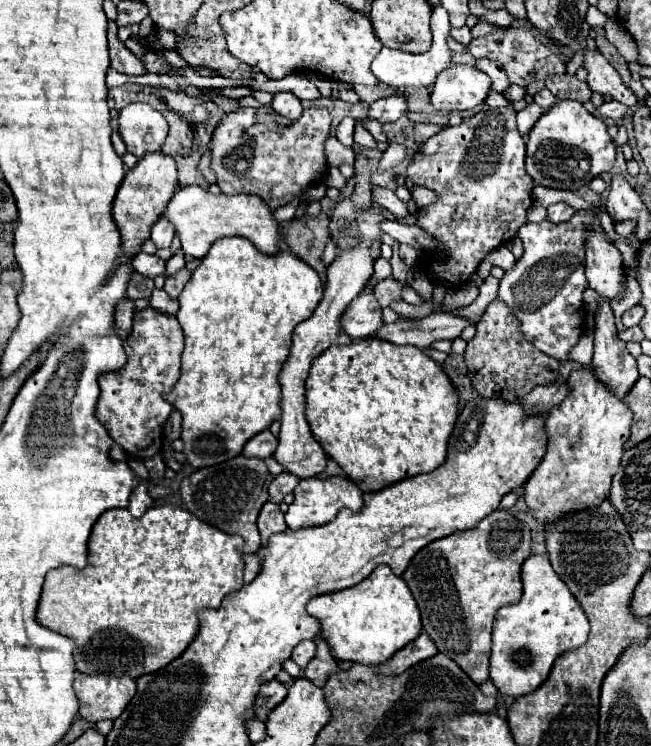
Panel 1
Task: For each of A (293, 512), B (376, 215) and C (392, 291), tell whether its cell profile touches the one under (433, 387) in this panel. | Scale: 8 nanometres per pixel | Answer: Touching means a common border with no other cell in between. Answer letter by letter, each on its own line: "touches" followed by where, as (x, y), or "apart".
A: touches (356, 481)
B: touches (305, 396)
C: apart

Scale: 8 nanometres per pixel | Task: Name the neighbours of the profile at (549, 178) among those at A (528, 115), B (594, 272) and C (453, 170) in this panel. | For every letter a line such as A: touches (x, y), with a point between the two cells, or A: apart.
A: touches (534, 123)
B: apart
C: touches (524, 164)

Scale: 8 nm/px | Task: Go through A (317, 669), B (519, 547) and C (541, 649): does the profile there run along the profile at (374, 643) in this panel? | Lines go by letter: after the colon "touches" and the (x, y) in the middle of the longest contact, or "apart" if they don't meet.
A: touches (329, 647)
B: touches (413, 599)
C: apart

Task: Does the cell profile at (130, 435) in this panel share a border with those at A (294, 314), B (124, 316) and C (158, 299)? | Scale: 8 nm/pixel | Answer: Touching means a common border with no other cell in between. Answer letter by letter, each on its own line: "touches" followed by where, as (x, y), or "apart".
A: touches (180, 363)
B: touches (131, 328)
C: touches (161, 312)

